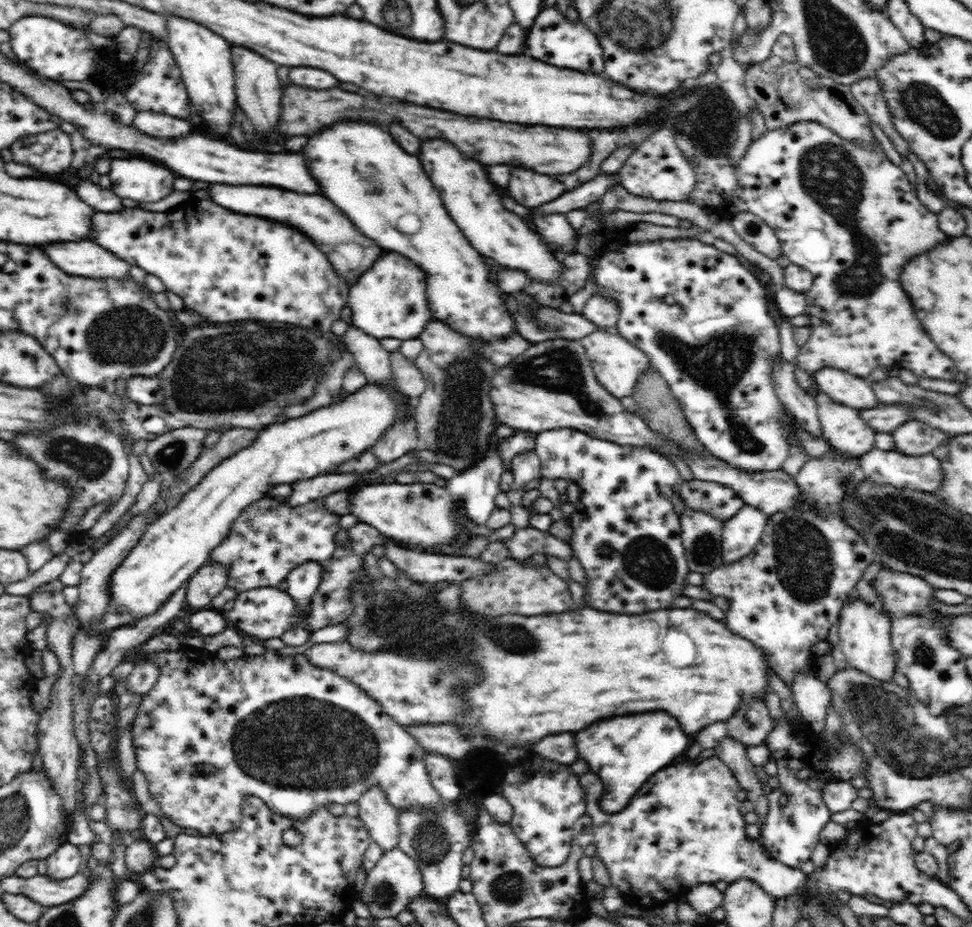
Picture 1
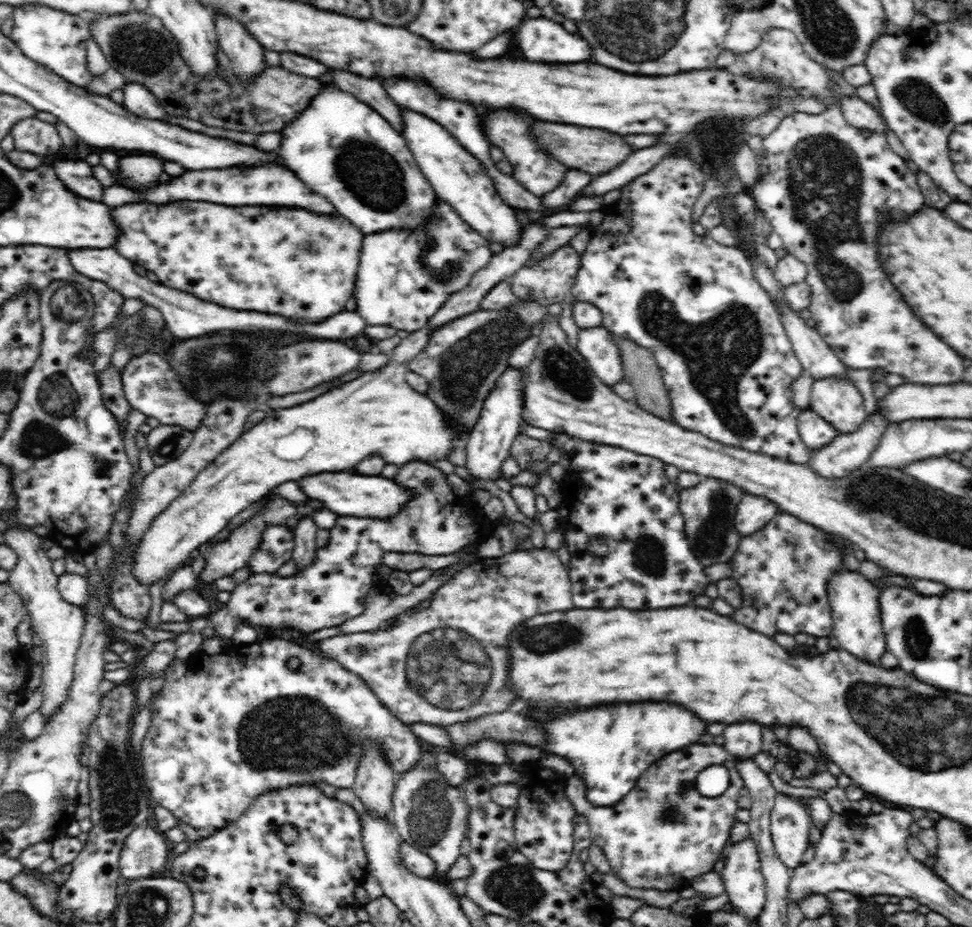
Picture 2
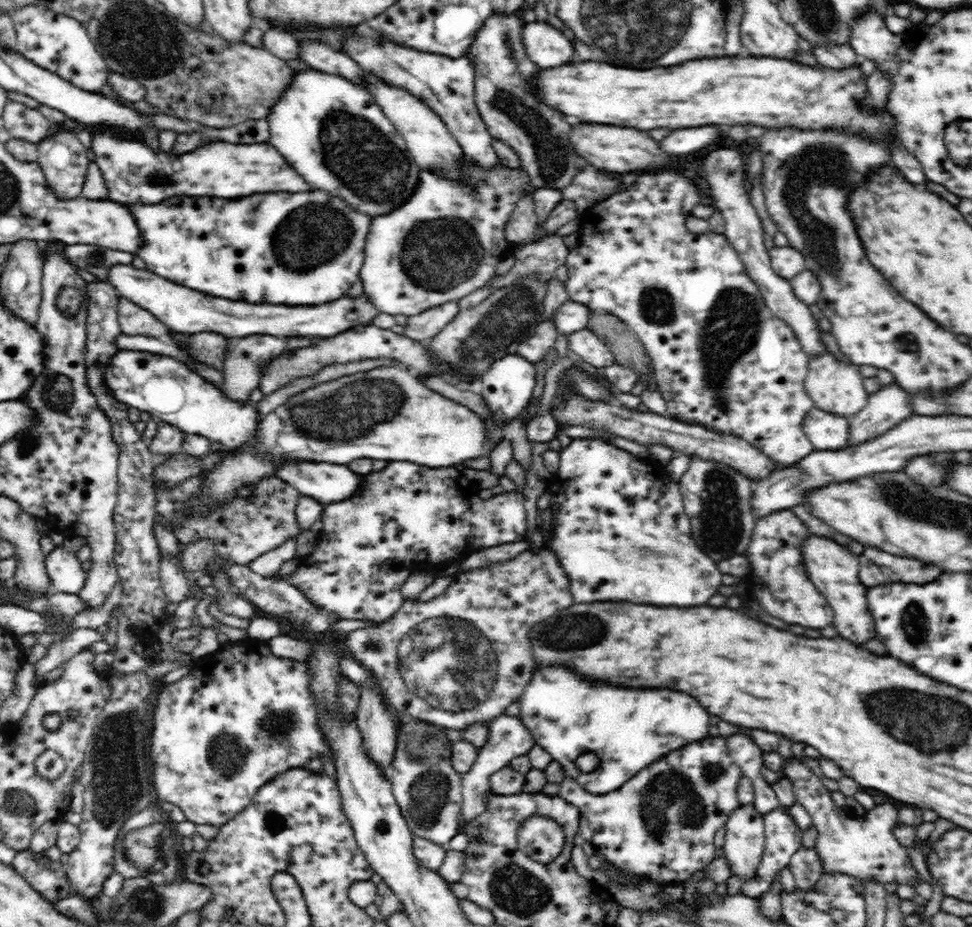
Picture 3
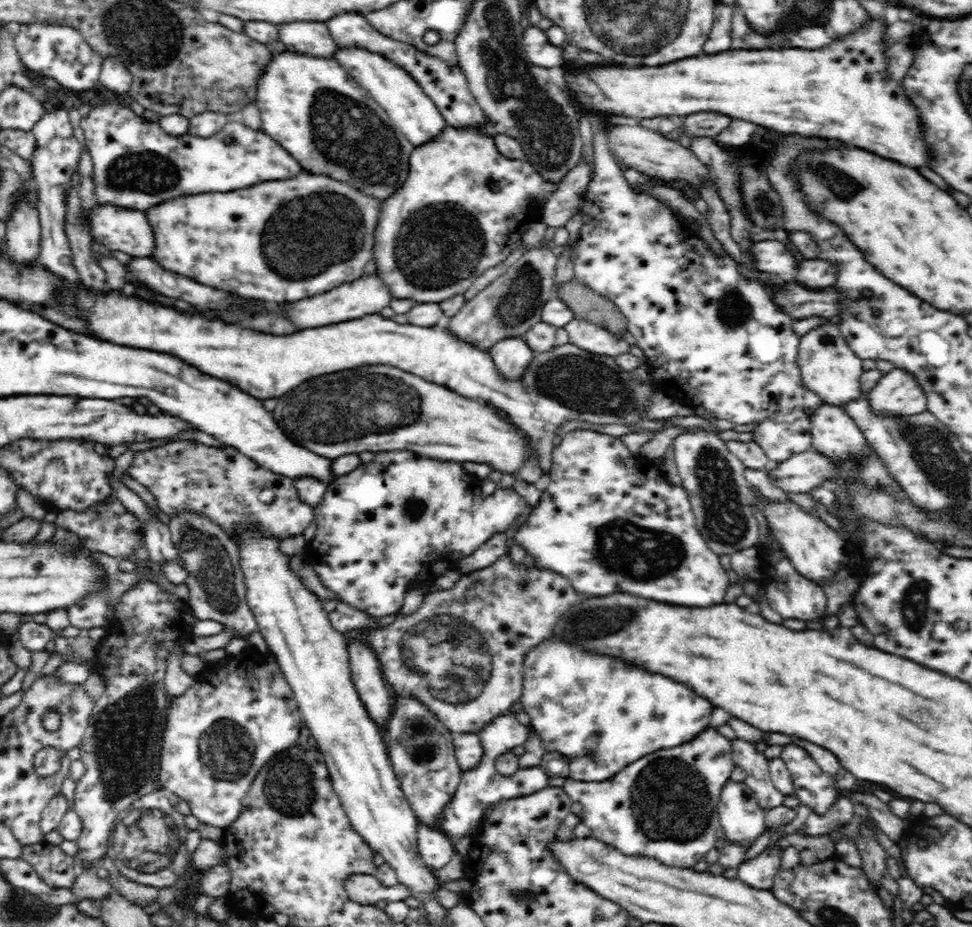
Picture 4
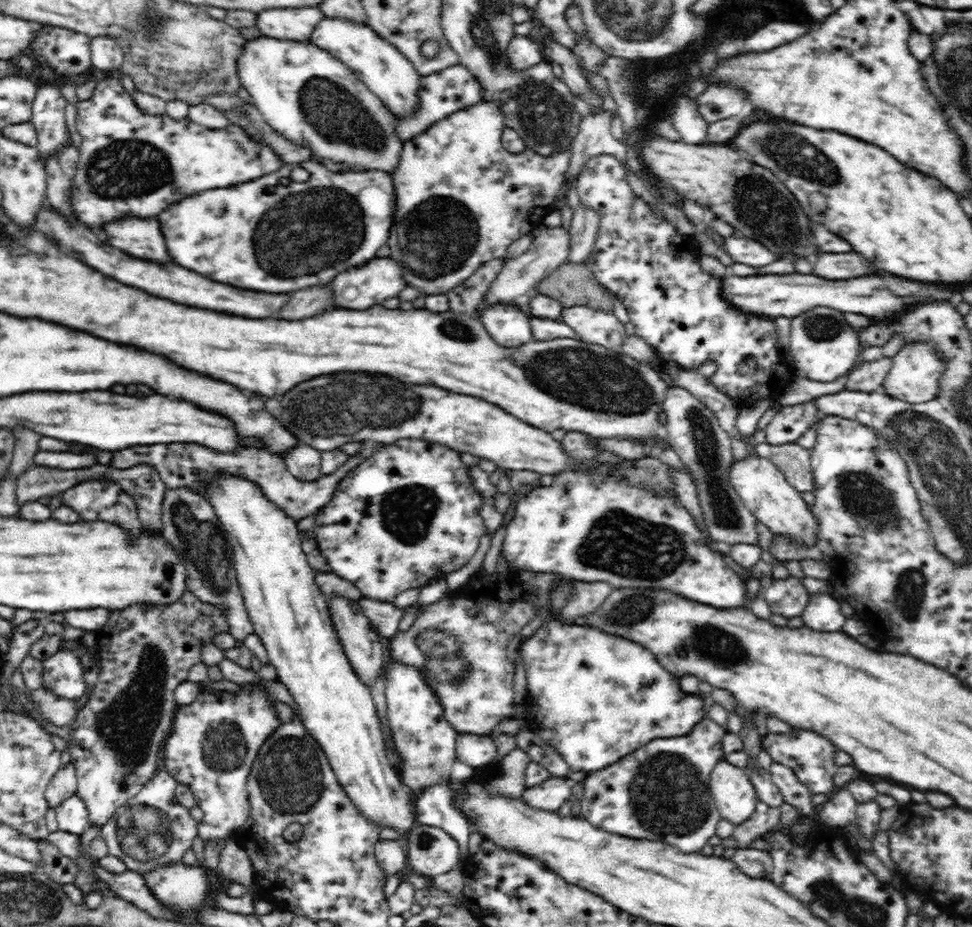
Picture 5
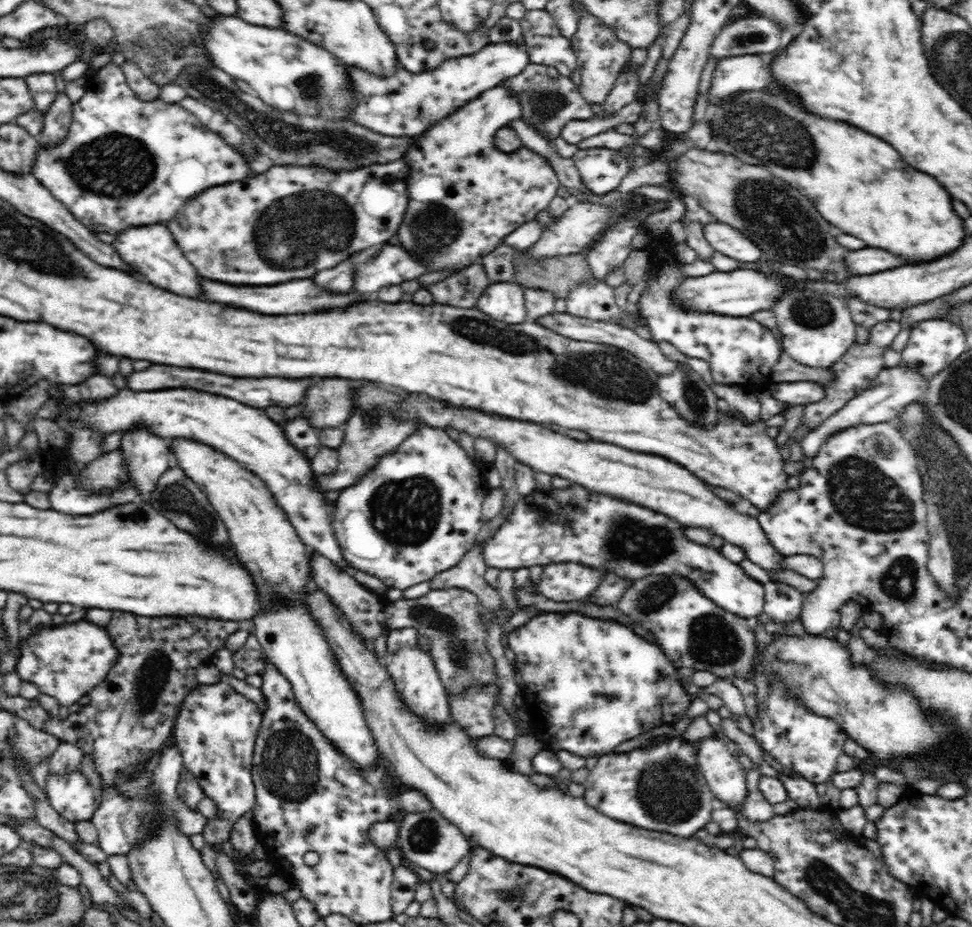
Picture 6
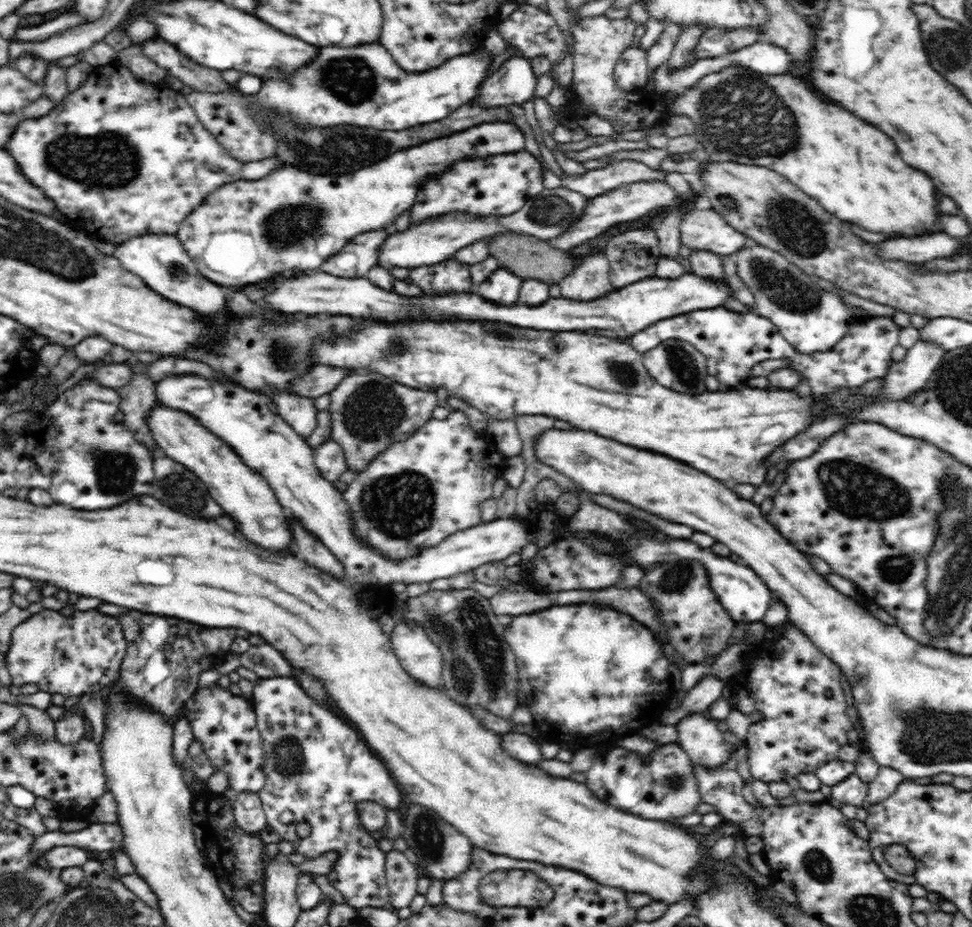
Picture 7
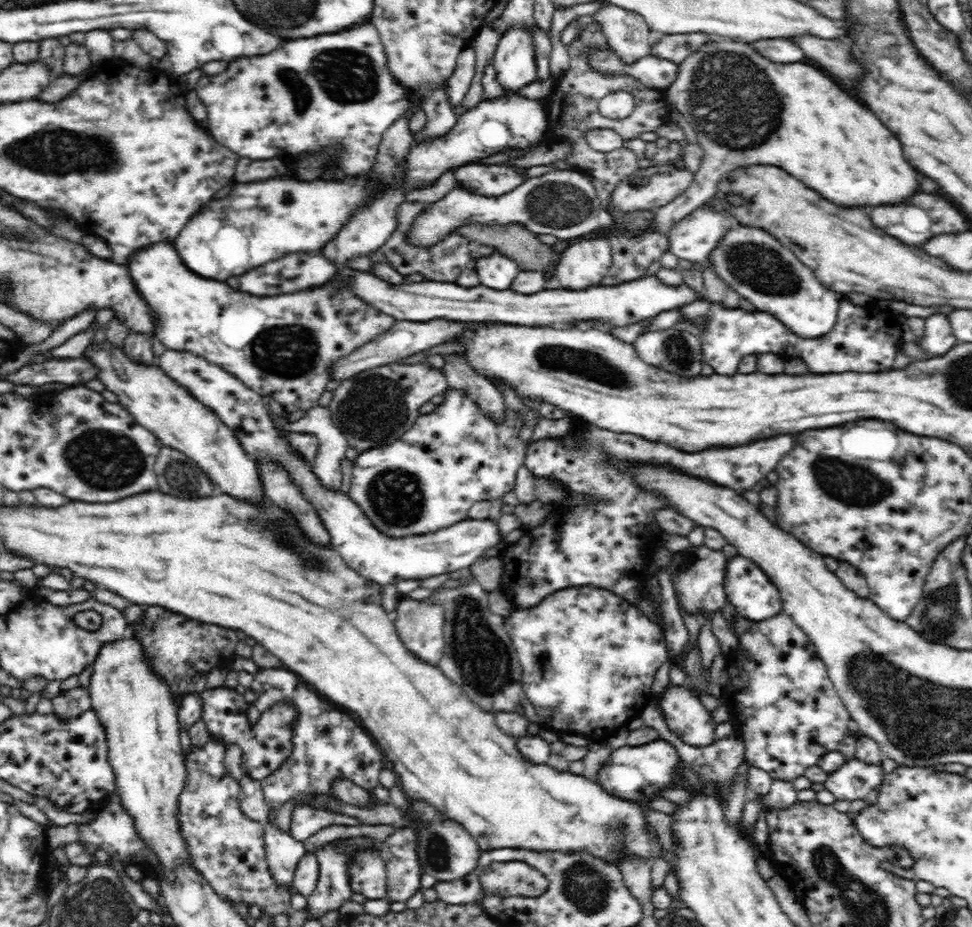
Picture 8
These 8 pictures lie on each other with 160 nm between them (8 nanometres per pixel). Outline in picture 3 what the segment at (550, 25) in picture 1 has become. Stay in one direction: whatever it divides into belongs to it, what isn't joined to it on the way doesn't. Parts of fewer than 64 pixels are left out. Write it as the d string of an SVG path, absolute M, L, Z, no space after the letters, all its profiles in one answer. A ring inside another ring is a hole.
M546 22L524 23L524 46L528 58L540 68L562 66L574 56L572 42Z

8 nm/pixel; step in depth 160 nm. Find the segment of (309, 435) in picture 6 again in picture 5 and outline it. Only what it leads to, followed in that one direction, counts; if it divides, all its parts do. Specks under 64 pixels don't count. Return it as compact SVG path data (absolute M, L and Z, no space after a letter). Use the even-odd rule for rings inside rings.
M298 440L298 444L292 450L284 452L282 458L292 476L298 480L314 482L323 476L320 470L321 452L301 440Z

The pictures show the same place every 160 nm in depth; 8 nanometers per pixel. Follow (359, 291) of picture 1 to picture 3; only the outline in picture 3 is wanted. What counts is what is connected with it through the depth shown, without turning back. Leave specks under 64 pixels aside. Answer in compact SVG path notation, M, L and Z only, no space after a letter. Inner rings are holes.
M470 159L465 160L467 164L462 180L449 180L429 170L420 170L412 198L402 208L371 220L359 278L363 282L363 294L379 313L410 317L428 308L458 301L486 285L495 276L498 263L514 254L514 243L505 239L506 222L521 194L531 185L530 177L521 167L506 168L498 164L484 170Z

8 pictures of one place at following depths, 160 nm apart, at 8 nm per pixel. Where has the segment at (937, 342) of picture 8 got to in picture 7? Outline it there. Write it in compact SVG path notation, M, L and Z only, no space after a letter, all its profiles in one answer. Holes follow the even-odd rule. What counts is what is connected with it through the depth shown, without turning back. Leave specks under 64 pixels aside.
M918 340L907 350L902 361L896 361L890 366L880 390L882 397L903 400L912 393L923 391L936 368L942 365L944 353L941 346Z

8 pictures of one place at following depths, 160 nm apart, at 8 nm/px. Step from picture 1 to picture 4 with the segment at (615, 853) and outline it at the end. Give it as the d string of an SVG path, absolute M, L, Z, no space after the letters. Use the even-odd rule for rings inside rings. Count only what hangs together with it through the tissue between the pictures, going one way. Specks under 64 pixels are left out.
M708 727L706 730L702 730L698 736L692 738L692 740L686 740L686 742L682 742L682 744L678 746L662 748L662 750L656 750L656 752L652 752L652 754L642 756L640 760L629 764L624 770L620 770L618 774L612 776L612 778L608 778L608 780L602 780L602 782L584 782L566 777L563 788L573 802L581 803L583 807L583 822L592 830L592 838L600 840L606 845L610 844L610 846L618 848L618 850L620 850L622 854L626 854L626 856L652 856L652 858L660 860L660 862L666 864L666 866L690 868L690 866L694 866L698 860L705 859L708 852L715 847L719 840L716 838L716 830L721 828L717 809L718 802L720 802L722 786L730 779L730 774L732 774L735 765L733 750L731 749L731 740L719 733L716 727Z

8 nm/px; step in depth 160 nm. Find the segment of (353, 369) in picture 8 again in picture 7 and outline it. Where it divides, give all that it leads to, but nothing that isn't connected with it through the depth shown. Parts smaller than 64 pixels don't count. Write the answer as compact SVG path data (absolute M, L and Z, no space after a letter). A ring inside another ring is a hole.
M314 366L310 372L306 372L306 376L293 380L293 392L301 394L302 397L314 399L325 394L330 395L330 392L333 392L348 374L352 374L352 372L342 370L342 368Z

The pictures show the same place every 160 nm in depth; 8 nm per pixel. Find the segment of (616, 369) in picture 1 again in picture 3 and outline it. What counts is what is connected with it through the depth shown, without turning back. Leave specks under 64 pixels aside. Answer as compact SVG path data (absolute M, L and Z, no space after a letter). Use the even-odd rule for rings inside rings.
M584 328L568 335L567 338L568 348L597 370L602 372L602 369L614 364L613 353L595 331Z

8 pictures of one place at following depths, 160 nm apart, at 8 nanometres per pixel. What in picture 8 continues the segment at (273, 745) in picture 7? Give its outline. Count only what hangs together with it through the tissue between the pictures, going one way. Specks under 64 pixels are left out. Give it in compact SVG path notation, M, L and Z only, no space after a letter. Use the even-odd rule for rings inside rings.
M287 668L259 669L253 674L249 687L257 699L248 706L248 721L253 725L268 708L278 702L293 704L298 716L293 724L292 752L270 776L262 778L260 784L269 810L280 810L282 804L295 798L297 806L307 804L312 808L328 810L322 796L332 798L332 782L336 778L345 778L366 790L372 790L378 782L382 770L383 753L371 735L360 725L360 722L344 709L340 714L332 704L322 702L308 684L296 673ZM362 852L360 856L354 858L350 865L350 880L356 894L364 894L369 900L387 899L387 873L379 852Z

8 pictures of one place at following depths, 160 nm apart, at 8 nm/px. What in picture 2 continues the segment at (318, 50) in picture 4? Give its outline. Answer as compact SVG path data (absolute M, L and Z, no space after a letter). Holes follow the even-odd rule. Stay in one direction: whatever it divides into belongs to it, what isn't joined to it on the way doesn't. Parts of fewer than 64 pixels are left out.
M336 70L334 72L334 84L338 84L340 90L356 96L360 102L368 104L376 112L380 112L392 124L392 128L396 132L404 130L402 110L395 102L392 102L388 92L376 80L366 80L362 76L354 76L350 72L338 72Z

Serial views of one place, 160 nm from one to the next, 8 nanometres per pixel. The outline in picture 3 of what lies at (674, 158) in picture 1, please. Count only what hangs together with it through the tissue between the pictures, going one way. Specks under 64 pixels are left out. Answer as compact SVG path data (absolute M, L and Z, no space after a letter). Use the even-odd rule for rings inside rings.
M676 167L657 168L654 171L641 171L632 177L632 185L624 191L616 192L612 196L595 203L579 214L578 236L579 243L568 252L565 265L567 266L568 279L566 288L569 298L585 304L589 310L613 314L615 318L626 323L638 335L647 350L654 368L654 379L658 390L666 401L667 415L671 419L687 423L688 425L702 425L712 427L720 433L730 432L731 435L746 440L759 451L766 453L772 461L780 465L789 466L808 456L815 448L804 433L805 415L814 408L814 402L806 393L805 379L809 370L809 357L802 350L795 337L794 331L781 319L776 318L772 311L765 305L758 285L748 276L744 263L736 249L728 242L725 235L714 232L694 234L686 226L686 218L692 215L694 207L700 205L702 196L696 186Z

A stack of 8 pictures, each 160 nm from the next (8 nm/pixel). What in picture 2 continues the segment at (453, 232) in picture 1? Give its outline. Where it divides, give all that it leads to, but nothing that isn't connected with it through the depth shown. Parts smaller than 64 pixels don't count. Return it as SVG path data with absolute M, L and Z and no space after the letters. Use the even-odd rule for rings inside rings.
M326 83L322 84L324 88L320 90L318 96L314 96L308 104L308 108L294 120L288 122L288 126L280 132L282 135L282 142L280 142L280 156L284 158L284 164L288 164L290 170L296 172L298 178L302 178L308 186L312 186L314 192L326 196L330 202L336 206L338 214L345 216L349 221L354 225L358 226L364 234L374 234L374 232L384 232L384 230L407 230L408 232L414 232L418 230L422 224L426 224L426 220L430 218L432 210L436 208L436 200L439 196L436 194L436 191L432 188L432 185L428 182L428 179L423 175L423 172L420 170L420 167L417 166L414 156L411 154L408 145L402 140L402 134L394 132L394 128L390 128L390 124L378 114L374 112L370 106L362 104L359 100L356 100L354 96L346 94L343 90L338 90L334 84Z

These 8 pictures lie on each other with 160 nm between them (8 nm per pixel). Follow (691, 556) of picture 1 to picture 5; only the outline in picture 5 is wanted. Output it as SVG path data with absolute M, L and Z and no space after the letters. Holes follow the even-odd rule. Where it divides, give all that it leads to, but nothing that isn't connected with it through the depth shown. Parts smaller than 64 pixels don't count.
M670 387L664 395L666 400L662 404L668 426L666 438L672 450L678 454L680 460L686 464L688 470L696 480L698 501L702 507L704 524L710 538L714 542L726 544L757 544L756 532L757 518L747 509L739 495L730 483L730 468L734 457L732 456L732 439L720 427L718 419L702 401L698 401L688 390L681 387Z

